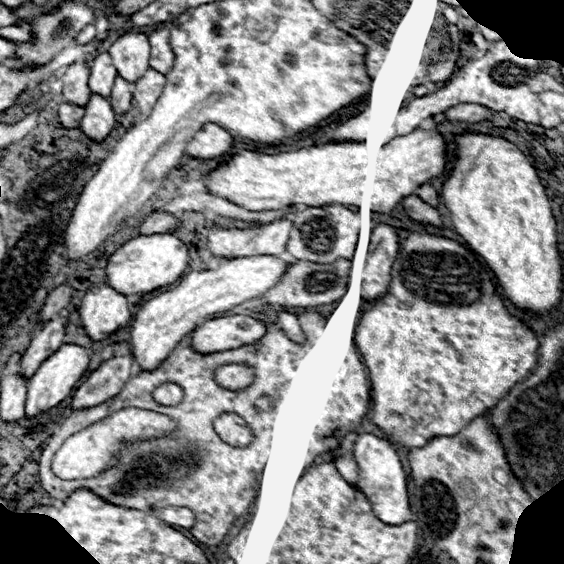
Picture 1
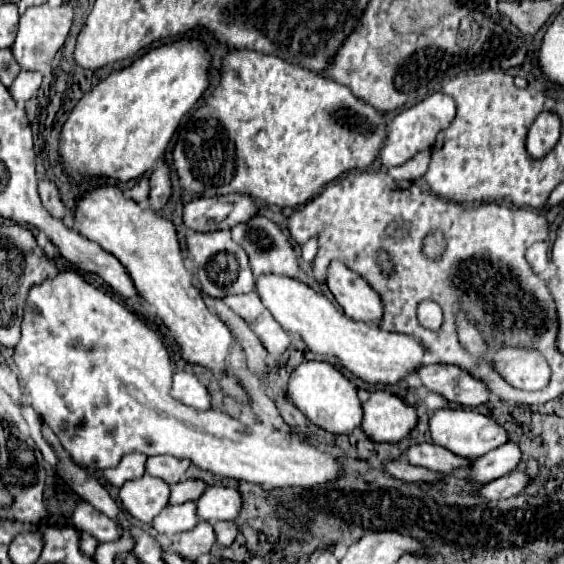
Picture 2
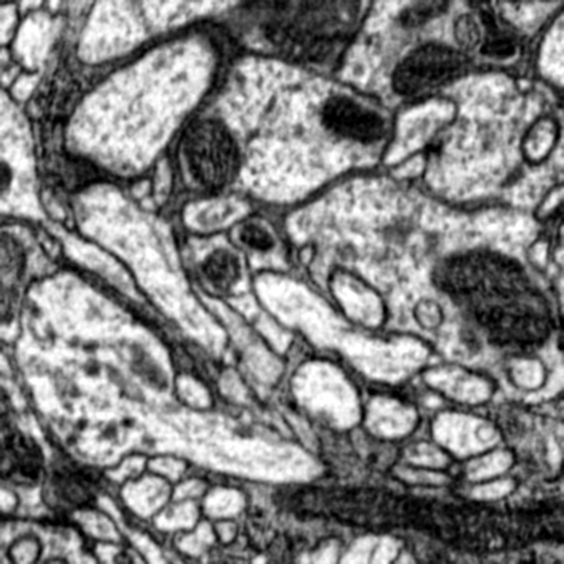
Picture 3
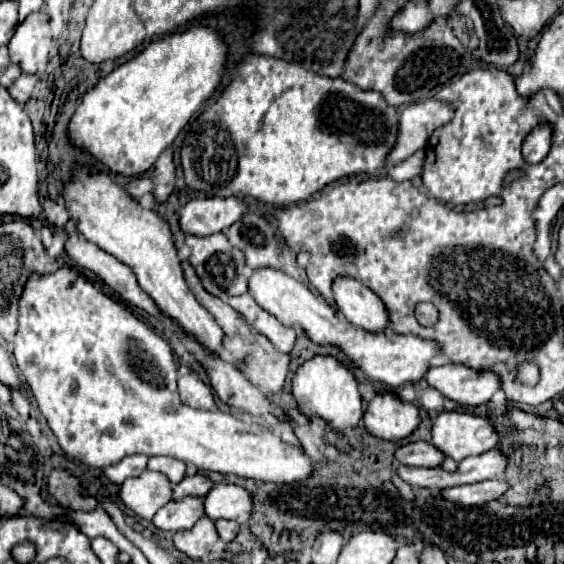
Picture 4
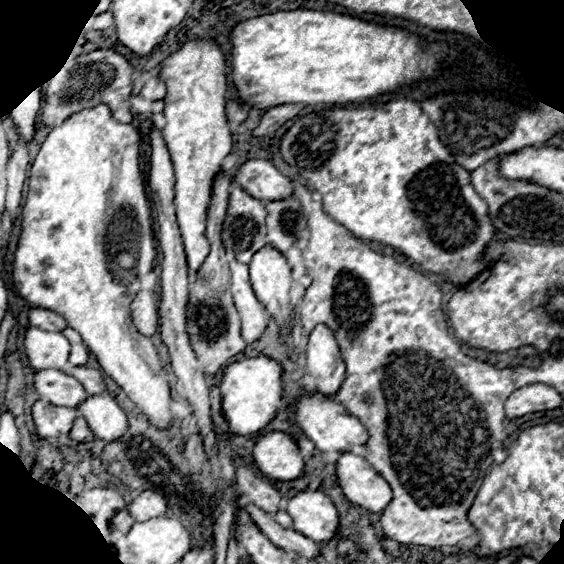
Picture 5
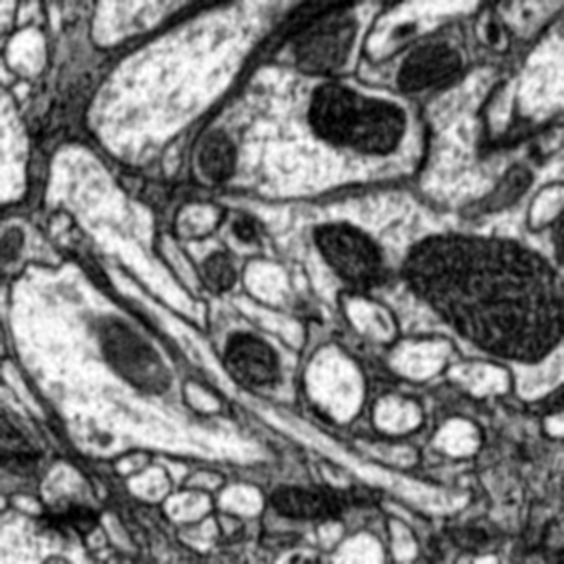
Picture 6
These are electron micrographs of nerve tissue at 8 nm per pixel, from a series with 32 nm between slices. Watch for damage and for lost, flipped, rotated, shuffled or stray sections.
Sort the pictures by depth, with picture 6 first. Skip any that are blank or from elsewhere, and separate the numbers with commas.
6, 5, 4, 3, 2, 1

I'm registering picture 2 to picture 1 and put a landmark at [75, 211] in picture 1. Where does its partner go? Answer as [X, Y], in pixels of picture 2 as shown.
[308, 487]

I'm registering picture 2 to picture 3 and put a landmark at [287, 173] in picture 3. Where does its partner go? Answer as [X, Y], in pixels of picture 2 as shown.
[287, 173]

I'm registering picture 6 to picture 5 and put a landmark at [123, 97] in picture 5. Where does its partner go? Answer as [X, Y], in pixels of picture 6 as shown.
[41, 247]

